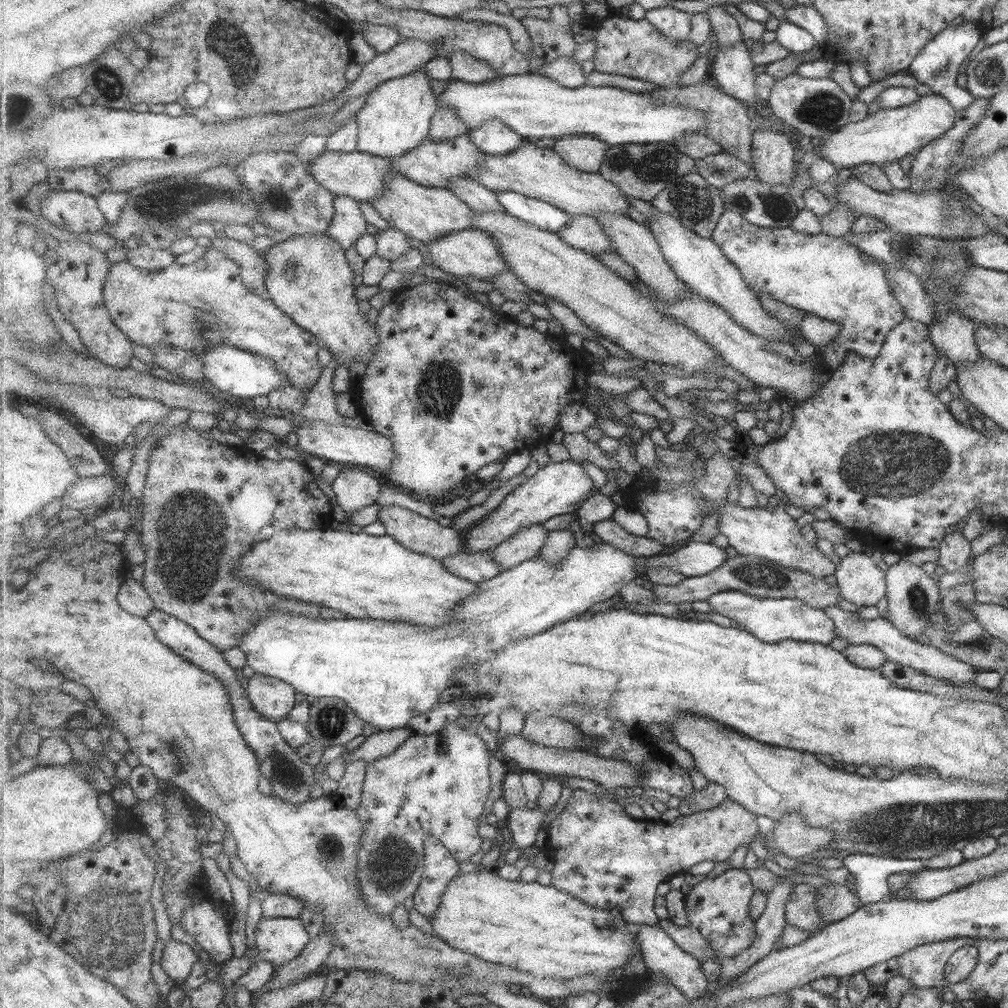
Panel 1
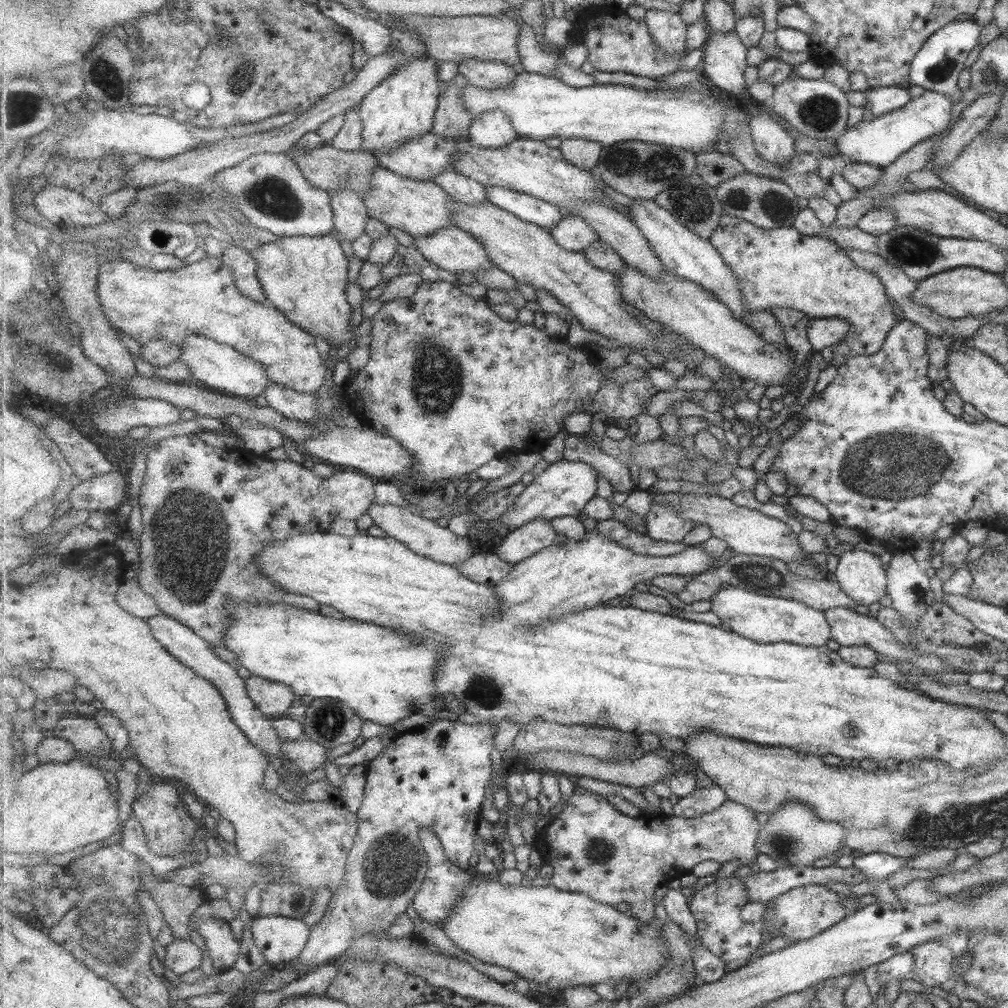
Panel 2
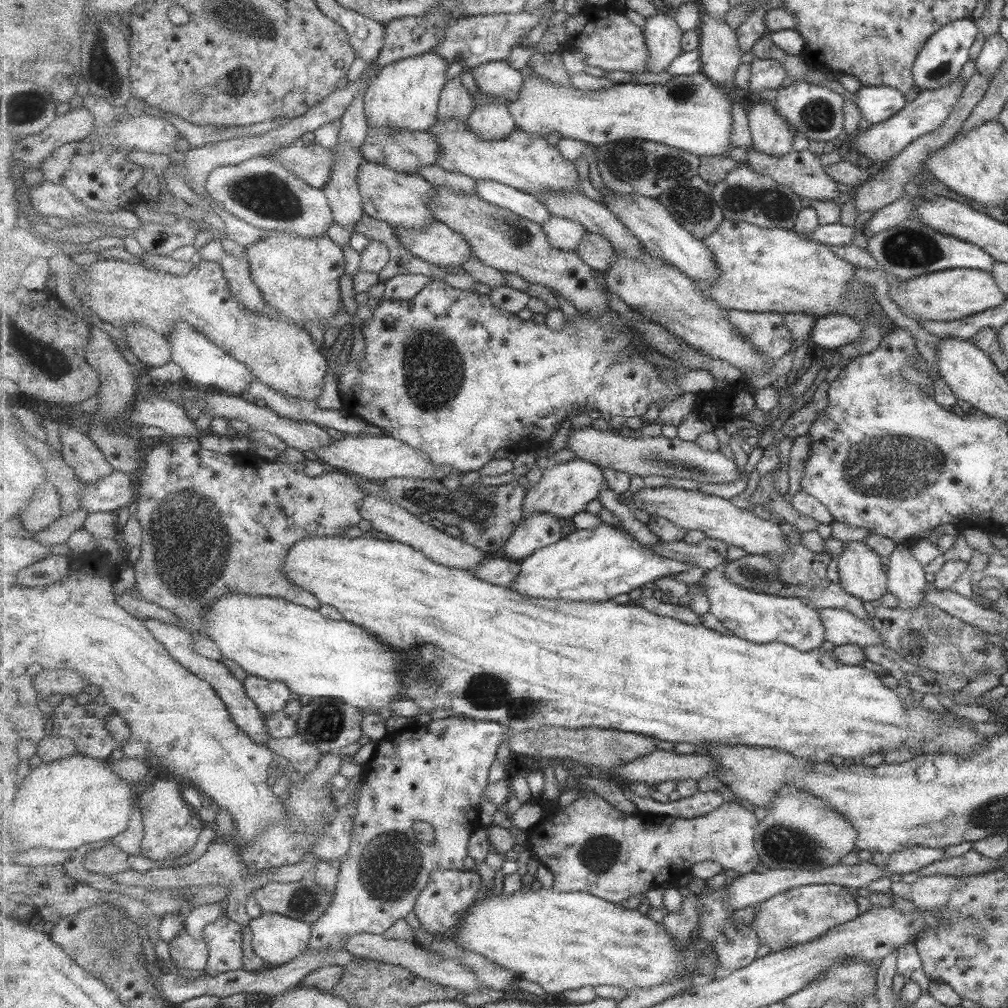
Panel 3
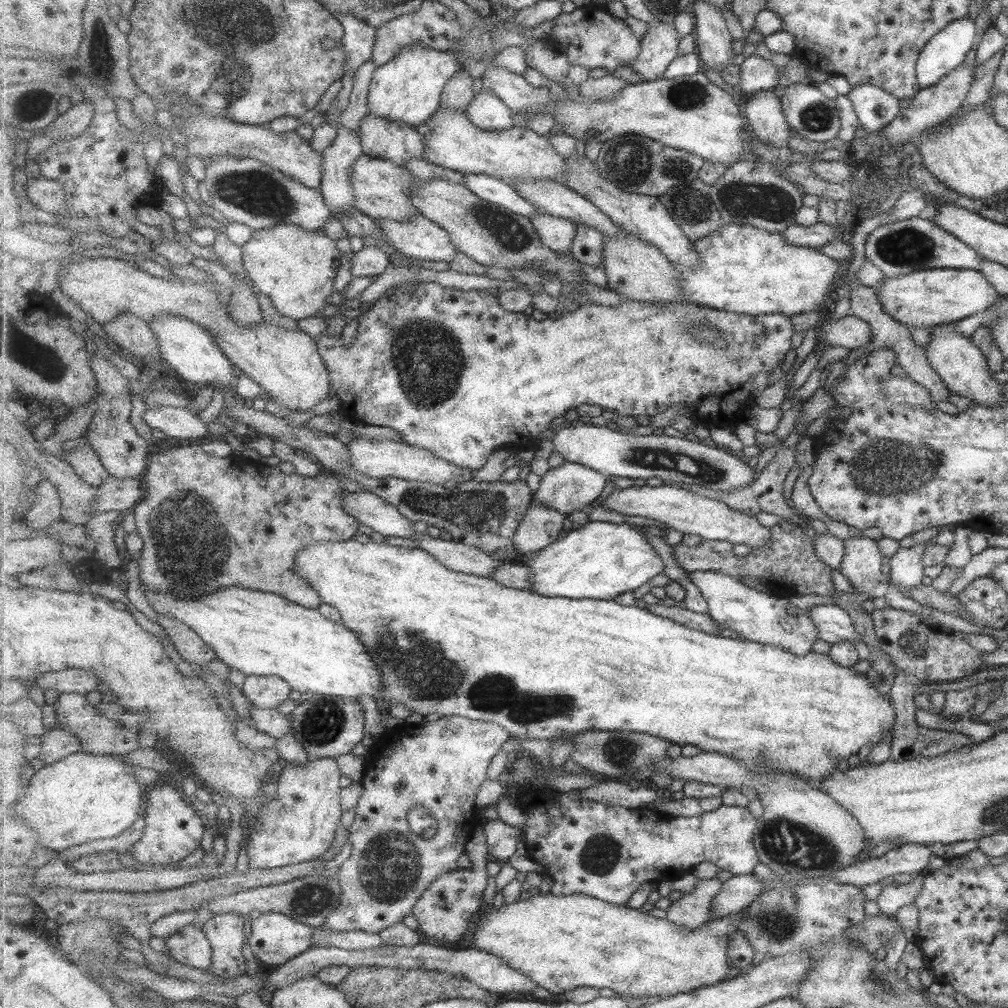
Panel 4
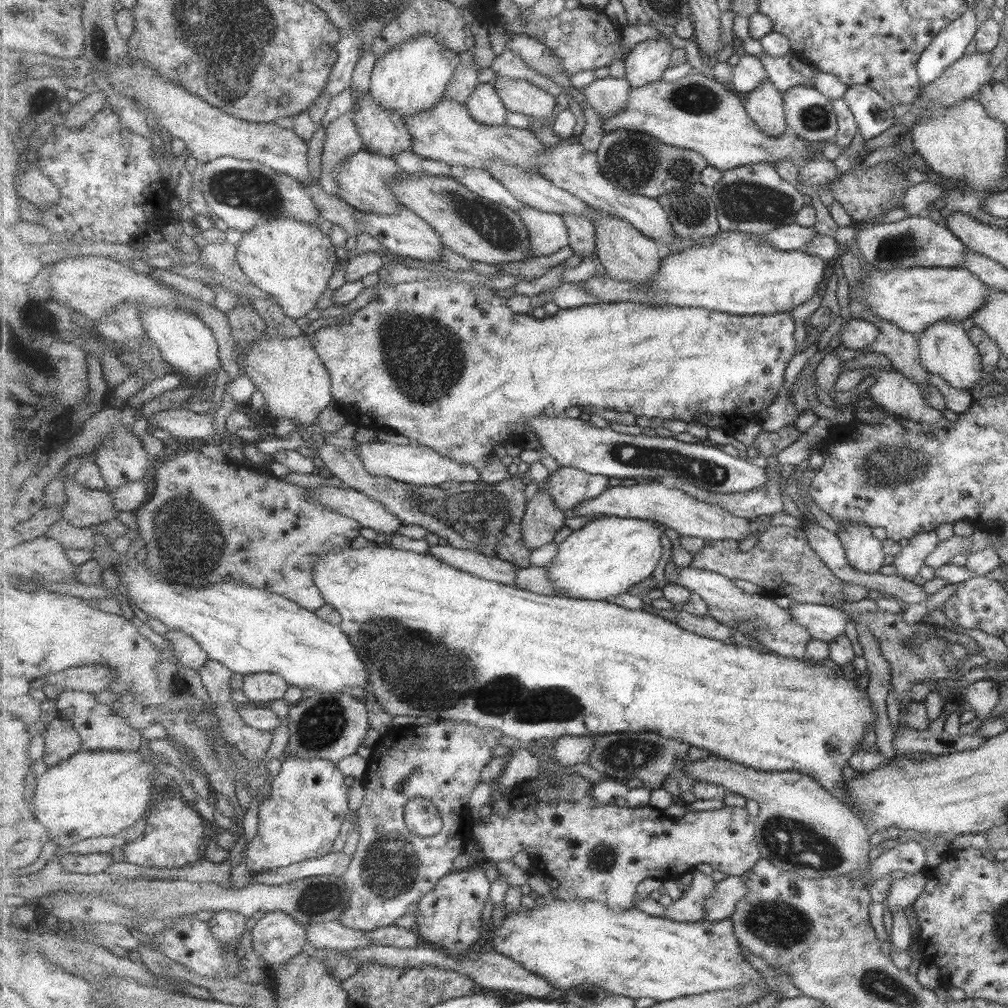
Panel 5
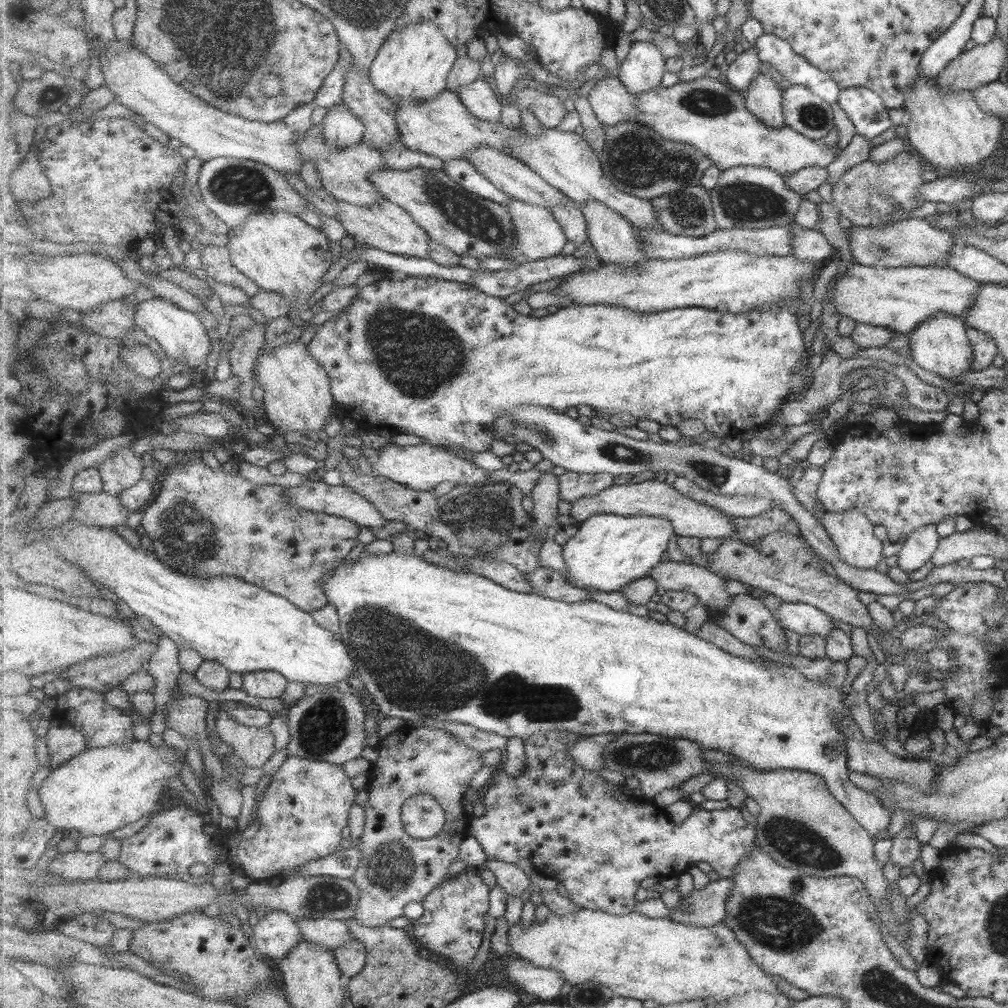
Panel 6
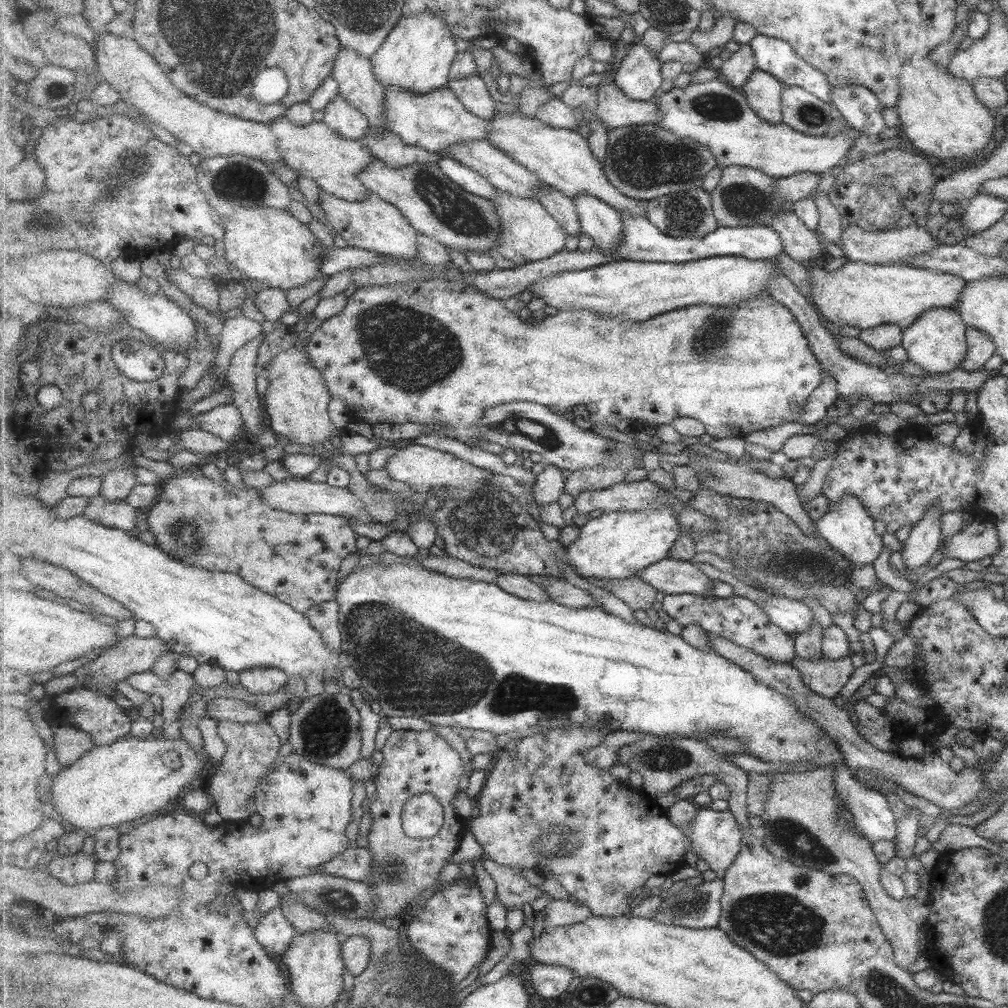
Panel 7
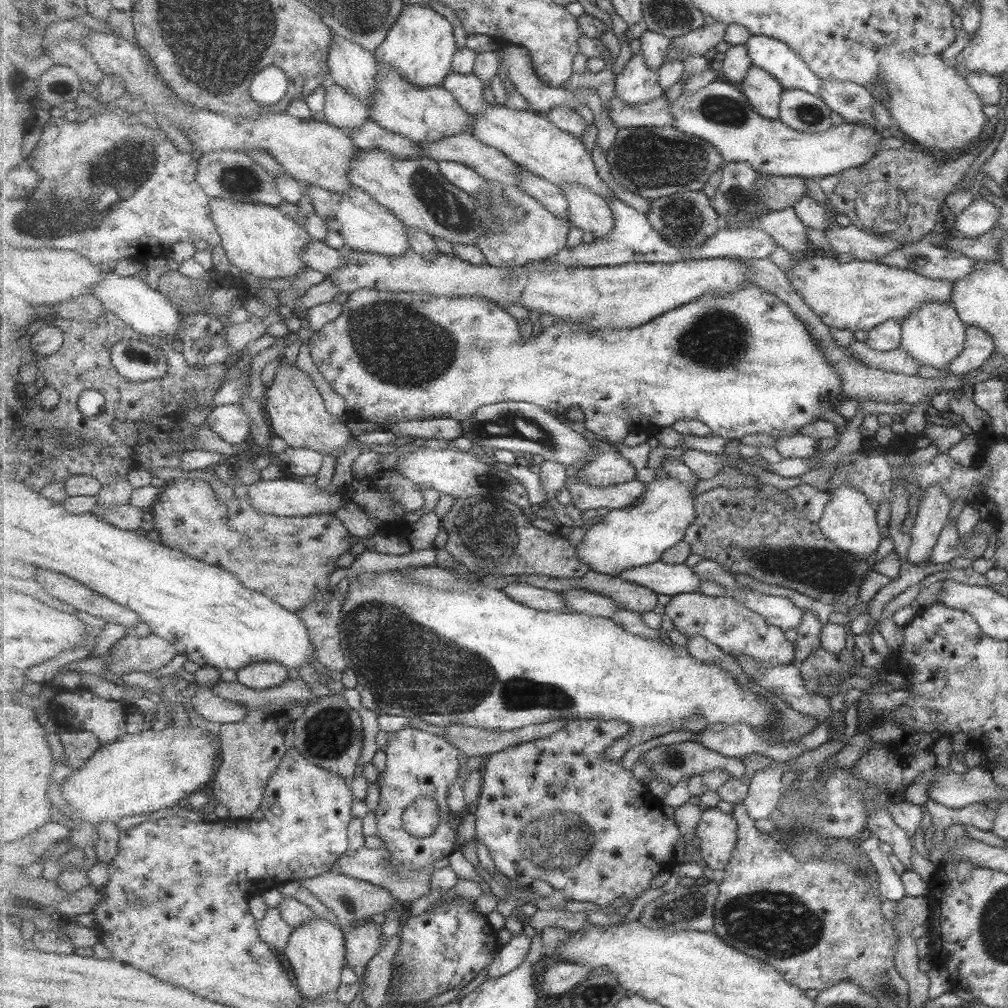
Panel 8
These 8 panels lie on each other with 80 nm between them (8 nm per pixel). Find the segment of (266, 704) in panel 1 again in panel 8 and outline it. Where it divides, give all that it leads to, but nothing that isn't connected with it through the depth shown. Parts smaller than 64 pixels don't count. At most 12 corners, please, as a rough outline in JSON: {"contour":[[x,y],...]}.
{"contour":[[254,662],[237,671],[250,689],[278,687],[288,666]]}

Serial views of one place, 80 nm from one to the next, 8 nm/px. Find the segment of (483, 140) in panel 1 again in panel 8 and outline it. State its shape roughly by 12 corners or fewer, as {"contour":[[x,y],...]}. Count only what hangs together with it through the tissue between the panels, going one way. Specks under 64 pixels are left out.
{"contour":[[452,70],[443,86],[471,115],[488,103],[485,83],[474,72]]}

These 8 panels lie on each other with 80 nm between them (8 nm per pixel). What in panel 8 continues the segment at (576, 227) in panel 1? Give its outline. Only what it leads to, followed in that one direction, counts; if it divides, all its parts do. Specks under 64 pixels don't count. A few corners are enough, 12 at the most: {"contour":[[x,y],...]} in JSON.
{"contour":[[519,186],[472,197],[489,265],[547,261],[573,224]]}

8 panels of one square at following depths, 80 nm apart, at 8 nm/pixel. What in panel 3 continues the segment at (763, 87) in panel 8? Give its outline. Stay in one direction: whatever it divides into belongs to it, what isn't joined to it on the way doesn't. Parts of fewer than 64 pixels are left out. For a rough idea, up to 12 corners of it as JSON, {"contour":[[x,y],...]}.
{"contour":[[775,103],[747,116],[757,151],[793,152],[794,129]]}

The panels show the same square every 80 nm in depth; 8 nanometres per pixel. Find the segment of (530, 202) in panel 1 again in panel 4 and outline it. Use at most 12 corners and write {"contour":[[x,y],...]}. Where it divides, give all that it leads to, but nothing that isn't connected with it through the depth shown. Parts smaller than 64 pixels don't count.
{"contour":[[465,173],[483,200],[531,218],[540,212],[513,184],[490,174]]}

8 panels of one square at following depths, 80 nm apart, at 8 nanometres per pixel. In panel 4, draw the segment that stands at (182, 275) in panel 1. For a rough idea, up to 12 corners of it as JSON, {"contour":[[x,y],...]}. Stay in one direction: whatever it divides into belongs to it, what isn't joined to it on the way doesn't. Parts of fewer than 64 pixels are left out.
{"contour":[[99,256],[61,291],[100,325],[125,312],[206,326],[281,409],[329,396],[310,334],[238,326],[209,280]]}

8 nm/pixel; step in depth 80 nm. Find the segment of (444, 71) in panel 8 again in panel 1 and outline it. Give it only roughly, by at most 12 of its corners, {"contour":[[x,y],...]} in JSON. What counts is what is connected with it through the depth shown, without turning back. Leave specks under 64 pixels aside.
{"contour":[[425,68],[385,81],[355,115],[357,151],[392,160],[430,136]]}

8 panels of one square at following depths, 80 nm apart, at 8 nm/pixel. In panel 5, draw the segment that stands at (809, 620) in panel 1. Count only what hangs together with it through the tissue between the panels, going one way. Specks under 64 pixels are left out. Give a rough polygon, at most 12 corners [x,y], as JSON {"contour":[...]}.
{"contour":[[690,565],[676,584],[772,652],[805,658],[809,633],[771,594]]}

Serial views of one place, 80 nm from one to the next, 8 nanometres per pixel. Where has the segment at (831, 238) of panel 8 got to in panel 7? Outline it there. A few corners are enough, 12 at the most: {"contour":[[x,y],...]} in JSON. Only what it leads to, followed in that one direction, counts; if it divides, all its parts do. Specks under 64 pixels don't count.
{"contour":[[849,224],[838,246],[849,261],[903,264],[939,243],[910,224],[875,232]]}

